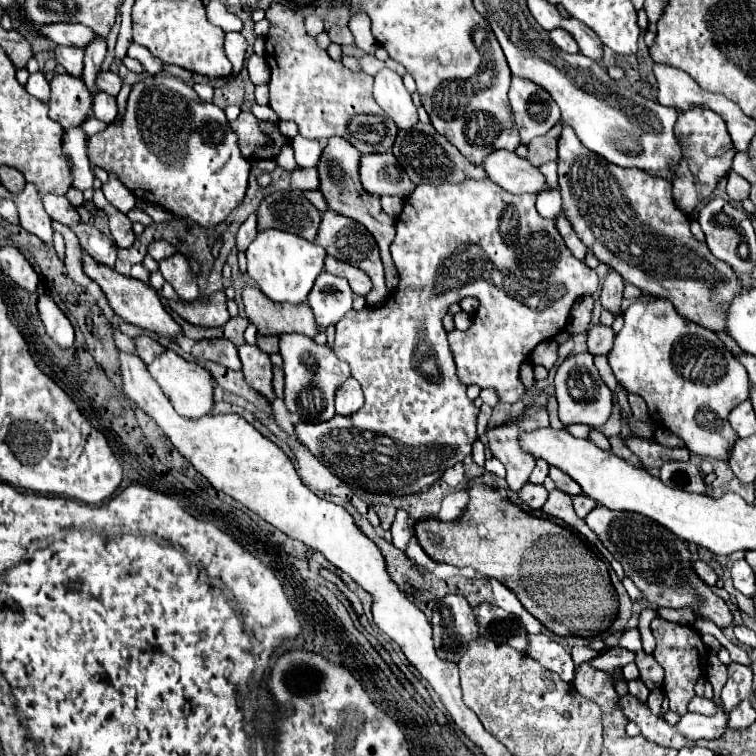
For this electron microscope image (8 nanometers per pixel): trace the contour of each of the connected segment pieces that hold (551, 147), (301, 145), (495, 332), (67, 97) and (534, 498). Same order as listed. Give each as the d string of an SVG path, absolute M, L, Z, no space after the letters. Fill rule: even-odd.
M557 124L553 130L549 130L545 134L543 140L529 142L529 146L527 146L527 160L533 166L537 166L537 168L541 164L545 164L545 162L557 160L557 140L559 140L559 134L561 134L561 126Z
M295 136L291 140L295 148L295 160L301 168L313 168L319 162L319 156L323 152L323 144L319 140L307 140L303 136Z
M485 178L485 180L463 180L459 184L439 184L439 186L421 184L405 200L405 208L403 208L403 212L401 212L401 216L397 220L397 236L395 236L395 240L391 244L391 256L393 256L393 262L395 262L397 272L399 272L399 286L397 286L397 290L393 294L393 310L387 310L387 302L381 308L365 306L359 312L351 310L335 326L337 334L335 334L333 352L337 354L337 358L341 358L343 362L349 364L351 376L361 384L361 388L365 392L365 404L363 404L363 408L359 412L355 412L351 416L333 416L331 420L321 422L321 424L305 424L305 422L301 422L301 424L295 426L295 432L297 432L299 440L341 482L357 486L357 488L361 488L365 492L371 492L371 494L385 494L385 496L391 496L391 498L413 496L413 494L419 494L421 490L429 488L433 482L437 482L443 476L443 472L449 466L453 466L455 462L463 462L467 456L471 456L471 446L477 440L475 426L477 426L479 410L467 398L463 384L479 384L481 388L491 388L491 390L497 392L501 402L513 404L513 402L521 400L525 396L525 392L527 392L523 382L521 382L521 378L519 378L521 364L527 360L527 356L533 352L533 348L537 344L541 344L543 340L553 338L555 334L559 334L563 328L566 328L567 322L569 323L570 321L570 310L579 296L587 296L587 294L593 294L597 290L597 274L595 274L595 270L591 270L585 262L579 262L567 250L567 246L563 244L561 234L555 228L555 222L541 218L537 214L537 210L535 210L535 198L527 198L527 196L529 194L521 196L519 200L513 200L513 194L509 194L507 190L499 188L489 178ZM465 296L477 296L479 302L481 302L479 310L475 312L473 326L469 330L465 330L465 332L457 332L455 330L455 332L448 333L449 344L447 344L447 332L443 330L441 318L447 314L447 308L455 304L455 302L461 302ZM357 430L371 430L371 432L375 432L379 436L389 436L395 442L377 440L377 436L357 436Z
M55 74L51 80L49 116L59 122L63 130L81 126L91 112L91 92L85 82L71 74Z
M525 484L523 488L521 488L521 492L519 492L519 498L523 500L523 504L527 504L529 508L533 508L533 510L539 510L543 504L545 504L545 500L547 500L547 488L545 486L537 486L537 484Z

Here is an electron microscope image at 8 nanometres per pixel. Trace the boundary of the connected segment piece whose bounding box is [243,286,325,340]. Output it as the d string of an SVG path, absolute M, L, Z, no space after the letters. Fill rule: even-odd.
M245 286L243 288L243 304L247 318L257 326L259 334L263 336L281 336L281 334L305 334L307 338L319 338L325 334L323 328L315 324L313 312L307 304L289 306L289 304L277 304L269 302L257 286Z

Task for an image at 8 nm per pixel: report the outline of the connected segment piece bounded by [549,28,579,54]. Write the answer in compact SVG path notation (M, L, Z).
M557 28L557 30L551 30L549 36L551 36L551 40L555 42L555 46L561 48L563 52L571 52L571 54L577 54L577 52L579 52L579 46L577 46L577 42L573 40L573 36L571 36L569 32Z

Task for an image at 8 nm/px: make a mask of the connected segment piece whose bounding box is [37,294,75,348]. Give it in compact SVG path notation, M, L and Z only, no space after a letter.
M49 294L39 296L39 316L41 322L45 324L47 334L59 348L71 348L75 338L73 338L73 326L69 318L59 310L59 306L51 300Z

